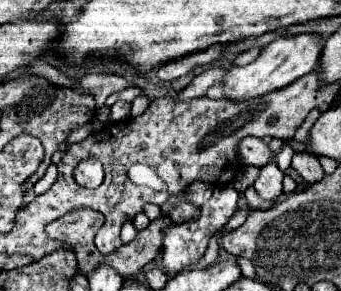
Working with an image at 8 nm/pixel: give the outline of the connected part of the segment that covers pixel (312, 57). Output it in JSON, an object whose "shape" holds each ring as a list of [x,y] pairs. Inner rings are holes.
{"shape":[[[301,33],[301,35],[293,35],[293,37],[277,37],[275,41],[271,41],[267,47],[261,49],[259,57],[245,65],[245,67],[231,67],[225,83],[223,85],[213,85],[207,91],[209,99],[253,99],[259,95],[265,95],[269,91],[281,89],[289,83],[293,83],[295,79],[303,77],[305,73],[313,71],[319,61],[321,61],[321,51],[323,51],[323,37],[317,33]]]}

